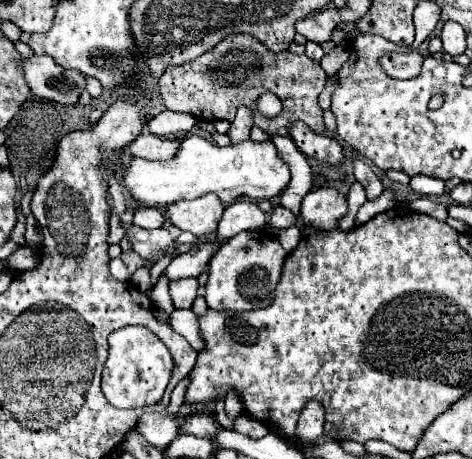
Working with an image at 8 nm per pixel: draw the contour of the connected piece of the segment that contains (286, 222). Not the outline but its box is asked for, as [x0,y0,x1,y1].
[271,206,297,229]

